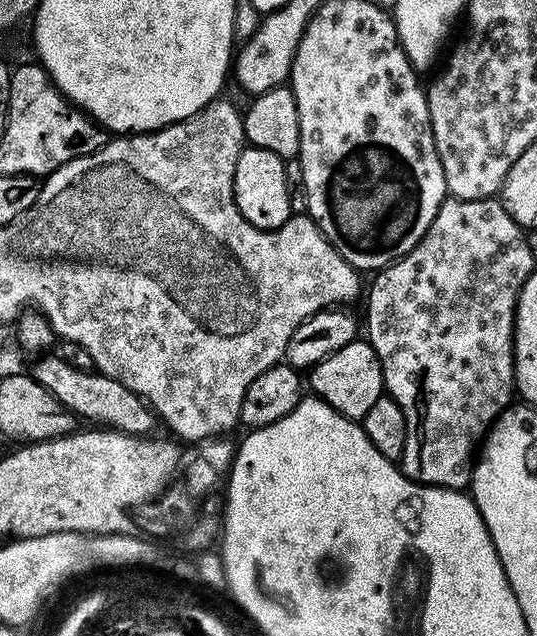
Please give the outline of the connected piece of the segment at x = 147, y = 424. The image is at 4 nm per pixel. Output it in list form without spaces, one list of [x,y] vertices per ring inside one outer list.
[[[60,355],[51,356],[38,356],[32,362],[34,365],[31,375],[82,422],[106,429],[117,429],[121,433],[130,433],[136,437],[154,432],[155,414],[142,397],[135,395],[130,389],[123,387],[123,383],[107,375],[87,369],[76,369],[68,365]]]

